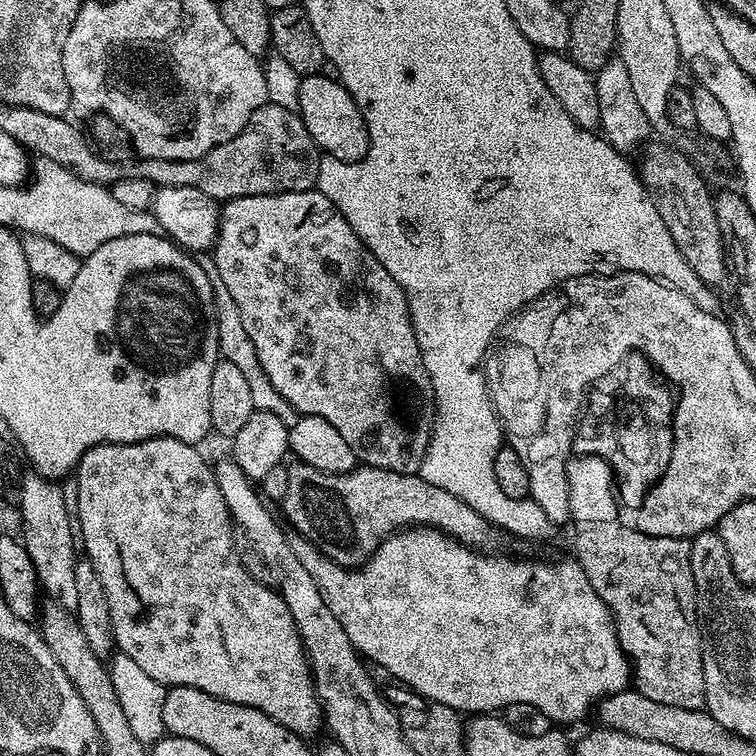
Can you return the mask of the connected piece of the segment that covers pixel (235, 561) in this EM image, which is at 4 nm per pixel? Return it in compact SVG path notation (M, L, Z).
M155 436L133 444L99 444L86 454L82 454L80 463L74 469L76 476L76 504L74 500L74 520L78 525L78 536L82 548L86 551L86 559L98 570L98 578L102 578L102 587L106 589L106 602L110 602L110 622L115 647L124 652L150 678L154 678L165 686L181 688L197 688L219 700L245 704L286 726L286 730L295 736L309 738L322 732L324 709L320 707L320 699L316 696L316 684L312 680L312 670L308 666L308 656L300 641L298 630L294 626L294 618L275 587L250 578L248 571L240 565L238 554L232 545L234 525L228 514L228 507L222 498L222 490L218 490L216 474L211 463L204 461L201 449L195 444L187 444L178 438Z

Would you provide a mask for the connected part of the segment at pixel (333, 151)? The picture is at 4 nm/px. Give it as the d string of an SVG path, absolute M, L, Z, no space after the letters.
M319 74L305 76L298 88L298 111L310 138L314 138L323 155L333 155L348 163L362 160L368 153L368 131L366 122L350 94L340 81L324 78Z

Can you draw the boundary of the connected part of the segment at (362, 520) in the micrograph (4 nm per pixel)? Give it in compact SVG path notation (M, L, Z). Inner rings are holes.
M292 462L288 464L288 473L290 479L288 480L286 489L286 498L282 502L282 508L288 515L288 520L297 528L299 535L303 539L310 540L314 547L320 551L323 556L333 560L335 564L342 568L359 568L361 564L373 556L378 550L378 546L388 536L393 536L395 532L401 531L405 528L413 526L427 526L429 528L436 528L439 532L444 532L447 536L452 536L460 544L465 544L467 548L474 548L477 550L492 550L496 544L497 529L486 518L482 518L482 514L478 514L478 510L474 510L470 506L466 506L466 502L462 502L462 498L454 498L454 494L450 494L447 490L441 490L438 486L430 486L430 482L426 482L419 474L411 476L410 474L398 474L390 470L382 470L381 468L370 468L367 466L357 466L351 472L323 472L309 464L302 464L299 462Z

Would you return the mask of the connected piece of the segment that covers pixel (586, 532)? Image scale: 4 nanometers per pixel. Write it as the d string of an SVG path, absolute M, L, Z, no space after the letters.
M619 519L593 524L577 523L574 559L586 570L586 578L606 602L616 624L618 642L628 655L634 673L634 688L662 706L704 708L702 642L700 621L696 619L696 587L690 570L690 543L687 539L651 536L635 526L620 528Z

